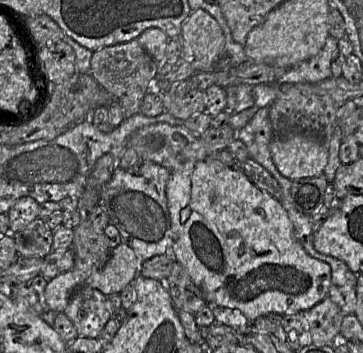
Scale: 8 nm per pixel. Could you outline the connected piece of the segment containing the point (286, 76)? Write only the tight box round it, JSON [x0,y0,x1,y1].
[274,36,338,84]

